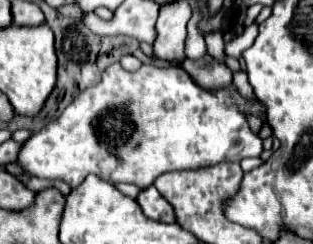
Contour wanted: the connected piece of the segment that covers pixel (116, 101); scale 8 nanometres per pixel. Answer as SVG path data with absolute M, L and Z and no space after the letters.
M117 62L57 120L31 134L21 146L17 162L27 176L63 180L71 190L89 174L111 184L127 182L145 188L165 172L261 156L263 142L247 126L245 112L261 116L263 106L243 100L235 86L207 92L179 66L141 66L137 72L129 72Z

